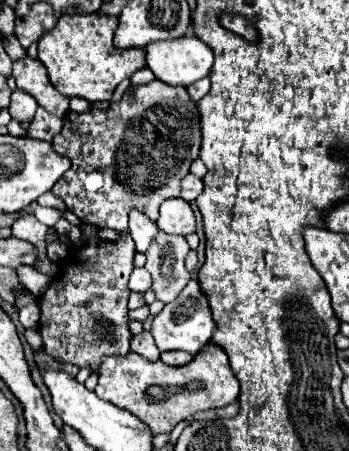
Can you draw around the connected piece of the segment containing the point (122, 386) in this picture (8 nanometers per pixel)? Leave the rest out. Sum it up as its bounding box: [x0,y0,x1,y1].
[96,345,240,435]

